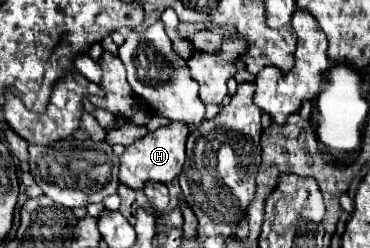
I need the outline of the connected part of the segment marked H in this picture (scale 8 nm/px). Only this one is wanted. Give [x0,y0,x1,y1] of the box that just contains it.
[119,123,187,189]

